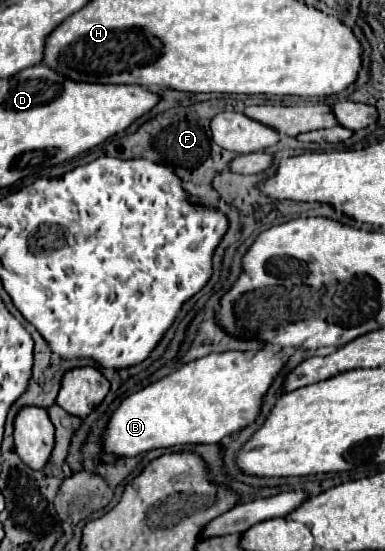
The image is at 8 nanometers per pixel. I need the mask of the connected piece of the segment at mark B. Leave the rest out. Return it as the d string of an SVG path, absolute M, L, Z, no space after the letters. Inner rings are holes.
M263 347L251 361L241 351L211 353L131 393L101 433L101 449L113 457L137 457L153 449L219 443L259 415L261 397L285 365L281 351Z

